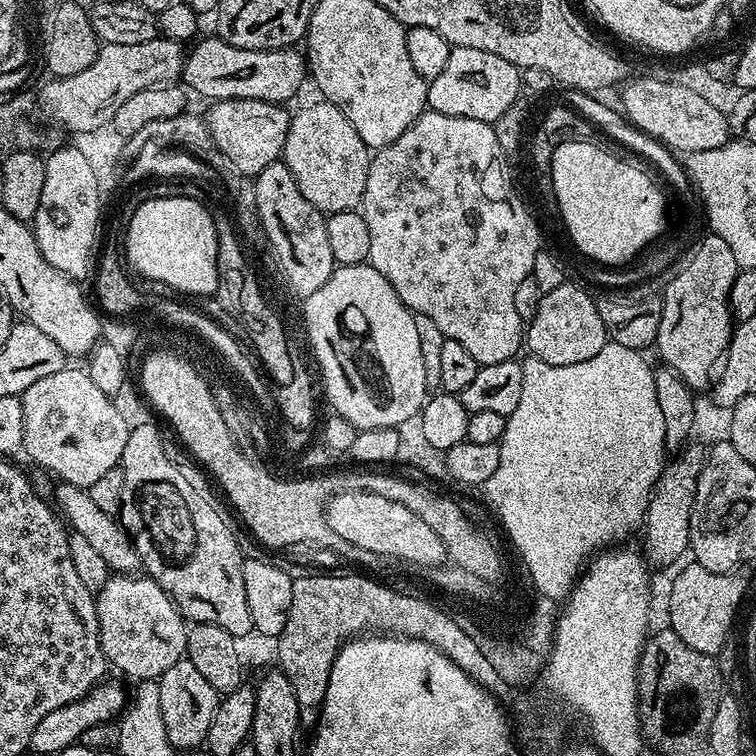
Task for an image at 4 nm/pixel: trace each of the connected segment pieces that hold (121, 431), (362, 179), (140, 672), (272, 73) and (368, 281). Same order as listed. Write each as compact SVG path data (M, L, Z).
M66 366L58 370L58 374L50 374L50 378L38 378L34 386L24 391L20 401L24 423L23 455L28 455L38 467L53 472L57 481L88 489L102 478L102 474L119 465L130 427L119 413L113 397L100 390L83 367Z
M319 103L306 105L289 119L282 163L294 174L294 182L310 206L325 214L350 212L359 209L364 197L370 149L338 106Z
M112 574L109 575L106 586L95 593L96 597L96 614L98 616L98 630L100 631L100 645L102 646L102 654L108 659L109 665L113 669L117 668L120 672L125 672L128 676L133 676L133 681L142 680L159 681L162 674L166 674L166 670L170 670L170 666L174 666L174 662L185 659L188 650L188 630L189 625L186 623L184 616L177 610L176 604L166 594L166 590L162 590L162 586L158 586L158 582L154 582L151 576L147 574Z
M225 40L195 41L196 49L187 53L184 62L183 83L193 88L208 102L217 100L261 100L271 104L287 105L296 91L306 84L306 56L292 46L269 46L258 50L246 50L230 46Z
M367 262L342 264L333 268L330 278L326 278L326 282L322 282L322 286L314 290L314 294L303 297L302 304L304 304L304 332L308 335L312 356L316 359L317 366L320 367L320 380L324 383L324 396L328 399L329 406L332 407L331 411L349 420L361 432L379 428L399 429L400 424L406 423L407 420L415 421L419 417L421 408L424 407L430 389L426 382L426 370L422 366L422 350L418 346L418 329L414 326L414 314L398 298L394 286L390 286L390 282L386 282L386 278L382 278L382 274L378 274L378 270L374 270Z

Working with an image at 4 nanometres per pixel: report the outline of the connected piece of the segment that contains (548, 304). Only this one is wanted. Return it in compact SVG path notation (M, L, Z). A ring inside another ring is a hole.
M571 282L543 293L534 318L526 324L527 351L550 366L574 366L574 362L586 362L586 358L594 358L607 343L608 331L602 326L602 318L598 318L593 293Z

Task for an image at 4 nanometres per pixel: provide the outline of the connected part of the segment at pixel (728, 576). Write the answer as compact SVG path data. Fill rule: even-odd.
M695 562L677 574L668 588L667 623L690 646L707 656L716 656L722 650L723 642L732 632L732 623L736 620L736 611L740 608L740 599L744 596L744 580L739 571L711 572Z

